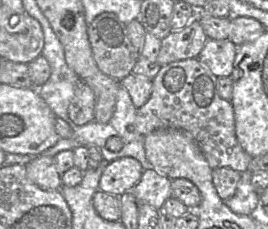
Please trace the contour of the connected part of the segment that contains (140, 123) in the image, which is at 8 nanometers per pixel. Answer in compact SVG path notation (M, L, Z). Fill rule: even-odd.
M198 58L178 60L163 65L152 81L152 92L147 102L137 108L135 120L128 131L146 136L158 129L174 128L190 132L204 157L213 169L228 167L239 172L246 171L252 158L241 146L236 136L234 109L231 101L219 94L218 77L205 67Z

